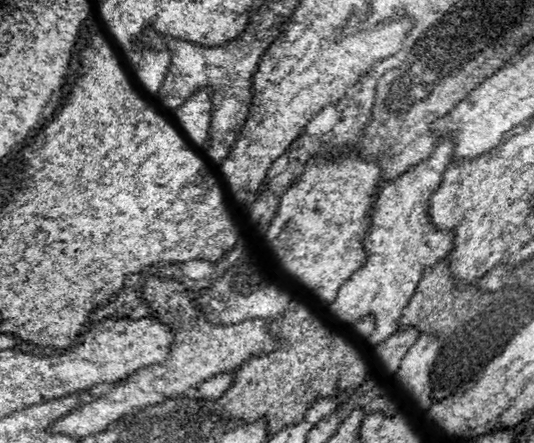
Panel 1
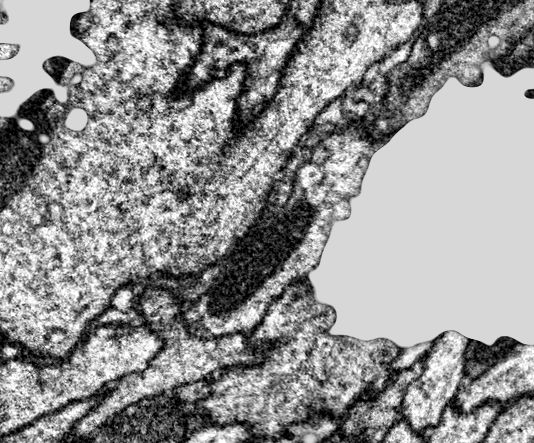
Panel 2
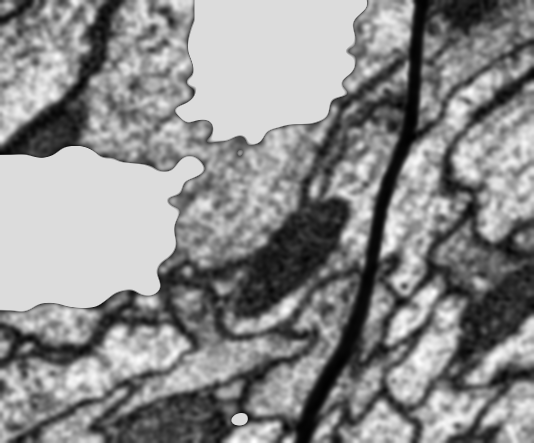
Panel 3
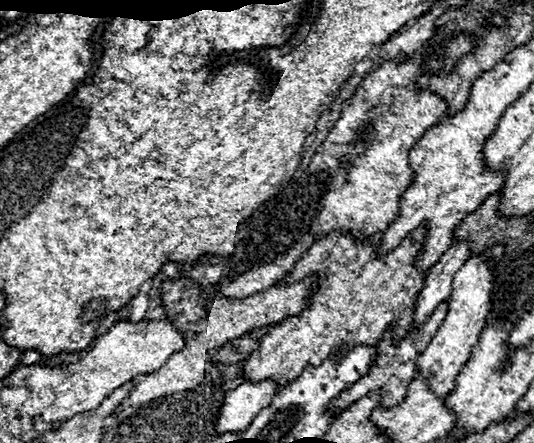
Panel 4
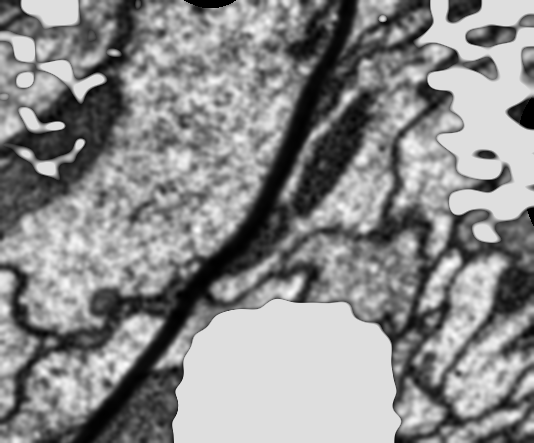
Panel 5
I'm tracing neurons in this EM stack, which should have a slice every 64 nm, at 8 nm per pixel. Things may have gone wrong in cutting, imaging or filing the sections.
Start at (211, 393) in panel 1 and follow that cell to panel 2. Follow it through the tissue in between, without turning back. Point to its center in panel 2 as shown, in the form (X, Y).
(189, 393)

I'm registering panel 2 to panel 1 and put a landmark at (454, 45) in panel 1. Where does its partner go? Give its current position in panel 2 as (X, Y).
(450, 36)

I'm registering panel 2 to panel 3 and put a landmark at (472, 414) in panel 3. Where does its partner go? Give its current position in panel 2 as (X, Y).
(486, 422)

